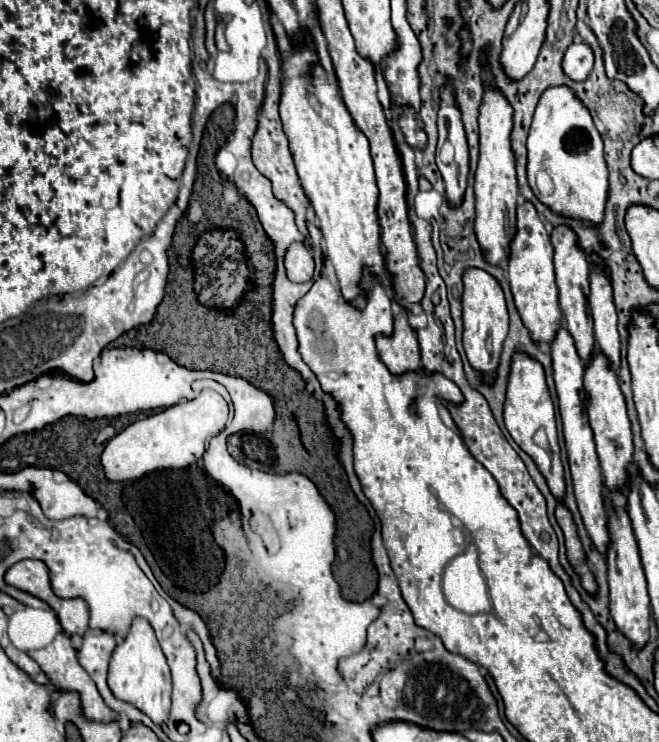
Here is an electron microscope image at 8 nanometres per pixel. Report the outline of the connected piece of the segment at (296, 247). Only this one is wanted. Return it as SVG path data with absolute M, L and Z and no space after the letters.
M295 242L289 246L285 256L285 268L289 280L293 282L309 282L313 278L313 270L315 270L313 254L307 250L303 242Z

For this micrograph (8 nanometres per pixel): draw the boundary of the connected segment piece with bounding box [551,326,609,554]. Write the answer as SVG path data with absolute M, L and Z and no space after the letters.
M561 326L555 332L555 338L551 342L551 360L553 360L553 370L555 370L555 386L557 386L557 398L559 398L559 414L563 420L563 436L565 436L565 446L567 446L567 456L569 456L569 468L571 468L571 478L573 478L573 492L575 500L579 506L579 512L583 516L583 524L597 546L601 554L607 550L607 514L605 514L605 504L603 504L603 474L599 466L599 458L595 452L595 442L593 442L593 432L589 428L587 412L585 412L585 390L583 390L583 370L585 364L581 364L581 358L577 356L577 348L573 348L573 336L569 336L569 330Z

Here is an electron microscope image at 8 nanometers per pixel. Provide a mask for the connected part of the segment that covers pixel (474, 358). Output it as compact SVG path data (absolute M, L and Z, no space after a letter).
M465 268L463 272L463 348L471 366L491 380L497 364L503 340L509 330L509 314L503 298L503 290L489 272L481 268Z

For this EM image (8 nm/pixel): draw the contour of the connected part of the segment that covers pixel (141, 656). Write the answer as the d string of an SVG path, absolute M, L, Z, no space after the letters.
M133 620L125 640L115 646L109 662L109 688L117 698L143 710L155 724L165 724L171 708L171 672L149 620Z

